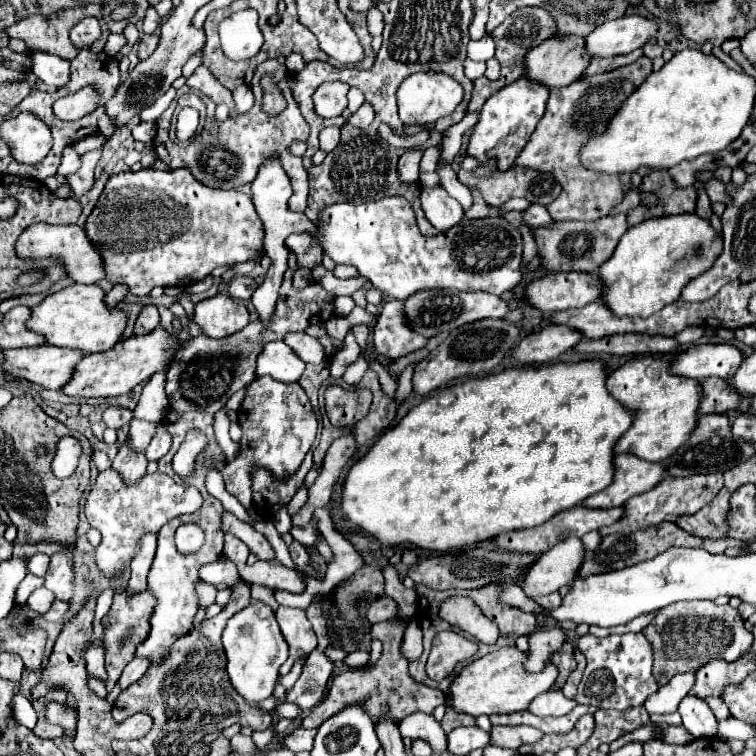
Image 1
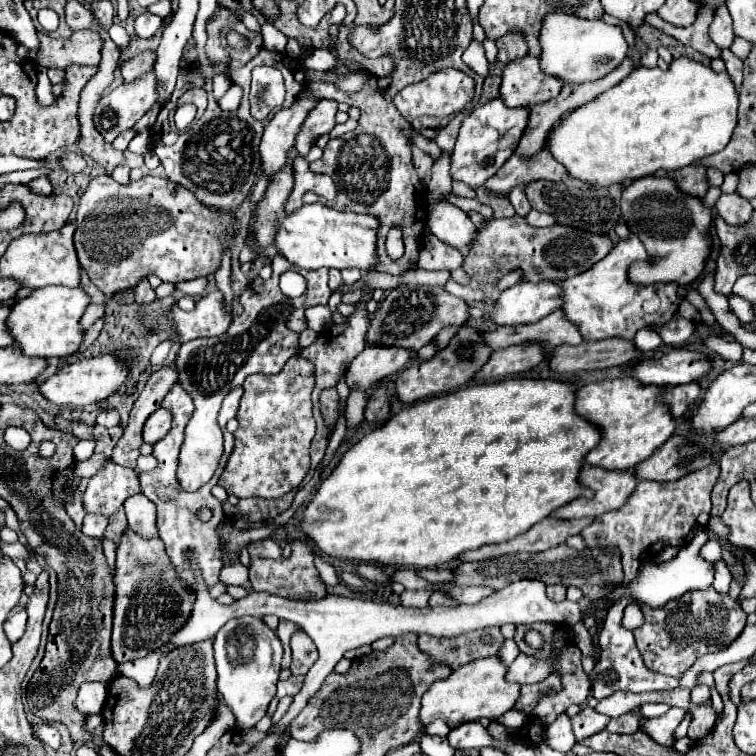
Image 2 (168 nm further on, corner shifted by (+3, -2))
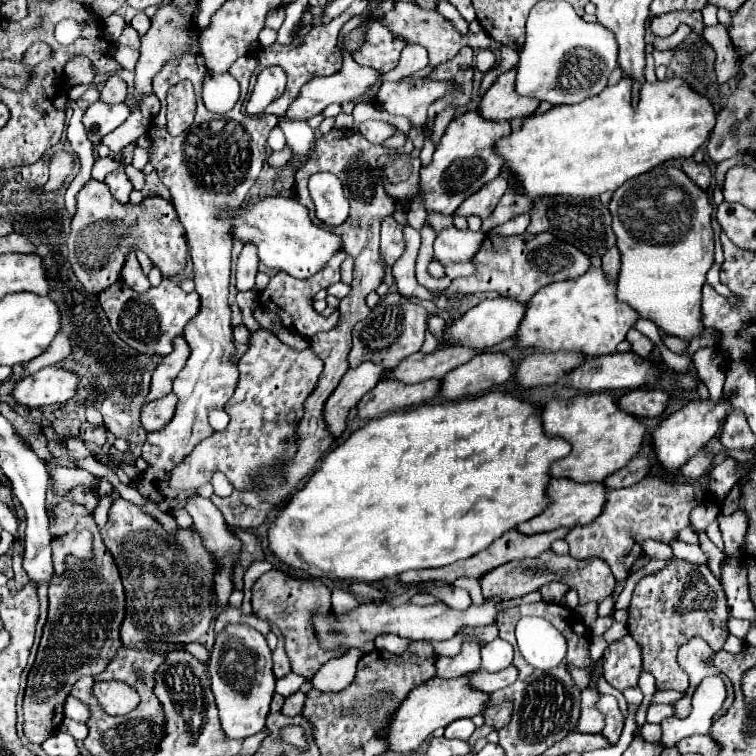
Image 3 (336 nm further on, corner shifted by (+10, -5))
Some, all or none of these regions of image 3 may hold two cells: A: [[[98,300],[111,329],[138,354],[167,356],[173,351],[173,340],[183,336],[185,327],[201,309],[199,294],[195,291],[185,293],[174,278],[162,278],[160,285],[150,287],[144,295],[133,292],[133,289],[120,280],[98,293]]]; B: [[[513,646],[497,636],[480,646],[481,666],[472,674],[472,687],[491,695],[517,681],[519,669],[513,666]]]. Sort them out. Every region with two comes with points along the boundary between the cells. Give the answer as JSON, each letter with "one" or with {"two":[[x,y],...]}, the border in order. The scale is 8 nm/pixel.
{"A":"one","B":{"two":[[512,664],[495,672],[489,672],[480,668]]}}

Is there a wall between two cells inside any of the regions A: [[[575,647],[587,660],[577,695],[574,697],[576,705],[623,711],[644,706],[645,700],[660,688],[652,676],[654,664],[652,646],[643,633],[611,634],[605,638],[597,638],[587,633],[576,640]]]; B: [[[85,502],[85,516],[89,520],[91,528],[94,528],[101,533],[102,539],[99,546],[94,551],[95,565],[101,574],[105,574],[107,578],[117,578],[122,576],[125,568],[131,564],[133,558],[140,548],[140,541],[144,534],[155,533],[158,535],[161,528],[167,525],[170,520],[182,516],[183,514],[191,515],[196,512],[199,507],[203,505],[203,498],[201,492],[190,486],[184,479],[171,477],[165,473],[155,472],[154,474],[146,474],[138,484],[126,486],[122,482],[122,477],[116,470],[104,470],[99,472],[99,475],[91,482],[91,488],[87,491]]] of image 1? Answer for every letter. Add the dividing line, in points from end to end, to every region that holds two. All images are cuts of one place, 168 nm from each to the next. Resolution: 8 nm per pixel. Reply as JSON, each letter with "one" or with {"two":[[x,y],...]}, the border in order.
{"A":"one","B":"one"}

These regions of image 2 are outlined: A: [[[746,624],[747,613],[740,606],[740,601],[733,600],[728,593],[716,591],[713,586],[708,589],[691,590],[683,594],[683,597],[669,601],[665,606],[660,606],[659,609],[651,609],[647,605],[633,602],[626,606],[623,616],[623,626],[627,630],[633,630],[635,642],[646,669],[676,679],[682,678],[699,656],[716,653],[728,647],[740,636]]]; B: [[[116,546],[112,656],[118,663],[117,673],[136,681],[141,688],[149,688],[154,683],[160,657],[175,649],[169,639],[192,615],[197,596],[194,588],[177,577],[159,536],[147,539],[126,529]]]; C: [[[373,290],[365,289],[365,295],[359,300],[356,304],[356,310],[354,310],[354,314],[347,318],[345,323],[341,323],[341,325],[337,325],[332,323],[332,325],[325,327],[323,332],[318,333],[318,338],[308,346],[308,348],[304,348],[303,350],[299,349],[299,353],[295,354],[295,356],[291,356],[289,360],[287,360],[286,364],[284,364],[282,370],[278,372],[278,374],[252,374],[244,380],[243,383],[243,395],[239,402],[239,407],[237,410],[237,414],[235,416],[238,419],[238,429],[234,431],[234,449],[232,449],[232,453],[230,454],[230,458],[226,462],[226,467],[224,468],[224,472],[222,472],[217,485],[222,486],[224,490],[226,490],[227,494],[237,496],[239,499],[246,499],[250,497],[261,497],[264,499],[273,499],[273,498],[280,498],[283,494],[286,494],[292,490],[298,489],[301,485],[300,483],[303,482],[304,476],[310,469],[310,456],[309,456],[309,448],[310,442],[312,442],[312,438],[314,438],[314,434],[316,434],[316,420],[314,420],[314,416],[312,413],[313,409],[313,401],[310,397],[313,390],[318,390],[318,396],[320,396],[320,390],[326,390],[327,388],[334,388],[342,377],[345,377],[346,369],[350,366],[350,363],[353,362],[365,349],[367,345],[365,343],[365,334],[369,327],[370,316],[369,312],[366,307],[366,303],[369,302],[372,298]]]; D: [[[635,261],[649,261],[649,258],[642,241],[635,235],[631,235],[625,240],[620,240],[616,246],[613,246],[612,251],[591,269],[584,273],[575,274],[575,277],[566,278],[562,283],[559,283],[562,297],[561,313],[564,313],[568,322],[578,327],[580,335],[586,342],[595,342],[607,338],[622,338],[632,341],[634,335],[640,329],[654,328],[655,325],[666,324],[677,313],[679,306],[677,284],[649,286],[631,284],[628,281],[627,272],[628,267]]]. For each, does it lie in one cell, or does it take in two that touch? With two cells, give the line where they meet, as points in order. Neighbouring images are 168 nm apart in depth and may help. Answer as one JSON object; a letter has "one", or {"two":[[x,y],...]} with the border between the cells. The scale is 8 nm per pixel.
{"A":{"two":[[639,604],[643,622],[633,630]]},"B":{"two":[[168,644],[149,651],[142,657],[122,661],[118,665]]},"C":{"two":[[298,353],[314,366],[314,389]]},"D":"one"}

